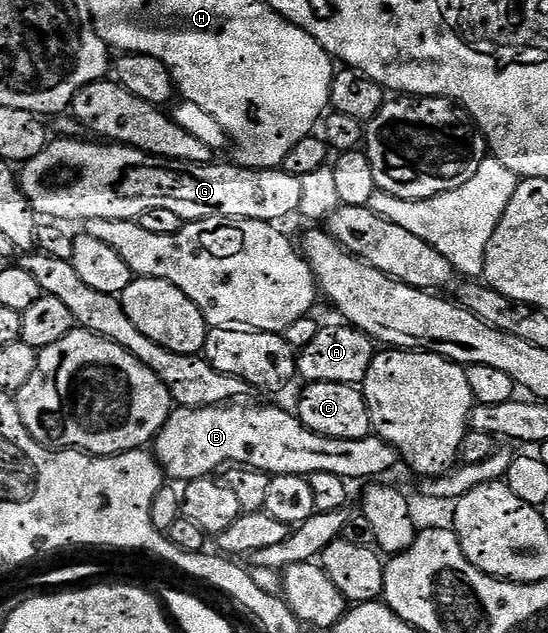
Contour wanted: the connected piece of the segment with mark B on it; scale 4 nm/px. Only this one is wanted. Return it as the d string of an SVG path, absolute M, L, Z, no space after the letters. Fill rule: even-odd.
M238 402L217 408L179 408L175 407L166 425L158 431L152 444L152 452L163 473L174 480L189 482L205 476L213 477L217 468L241 466L255 468L261 472L269 472L271 476L305 476L307 478L323 472L339 477L345 482L352 480L373 481L382 478L385 472L399 467L398 451L388 442L384 442L373 434L362 440L333 440L327 436L316 434L302 425L293 411L285 412L282 408L241 408Z

